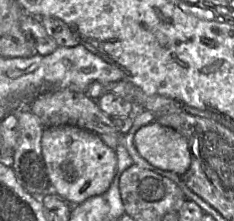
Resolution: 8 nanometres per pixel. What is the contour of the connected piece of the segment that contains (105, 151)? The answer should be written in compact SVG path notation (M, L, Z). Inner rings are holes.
M77 126L45 127L41 147L52 190L69 204L101 195L111 186L117 172L116 150L107 146L100 135Z

